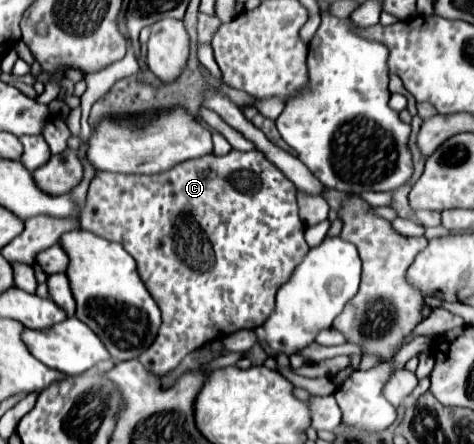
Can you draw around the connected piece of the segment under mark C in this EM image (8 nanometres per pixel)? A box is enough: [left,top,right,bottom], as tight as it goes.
[81,150,309,376]

